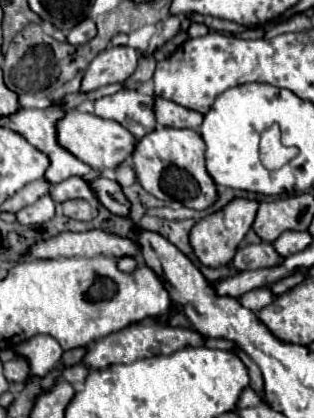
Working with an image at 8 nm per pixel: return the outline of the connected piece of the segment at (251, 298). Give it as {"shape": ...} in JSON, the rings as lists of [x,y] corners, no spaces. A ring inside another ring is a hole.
{"shape":[[[259,287],[259,289],[251,289],[247,293],[243,293],[239,297],[241,305],[251,309],[251,311],[261,311],[263,307],[267,307],[269,303],[273,303],[277,299],[277,295],[271,295],[271,287]]]}

